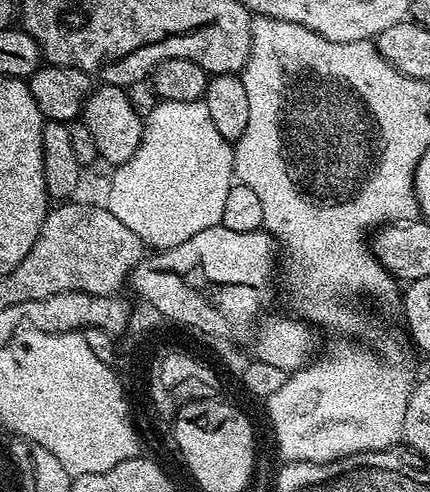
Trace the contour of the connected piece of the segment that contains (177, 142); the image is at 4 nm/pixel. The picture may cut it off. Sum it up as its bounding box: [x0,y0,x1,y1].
[106,100,234,250]

